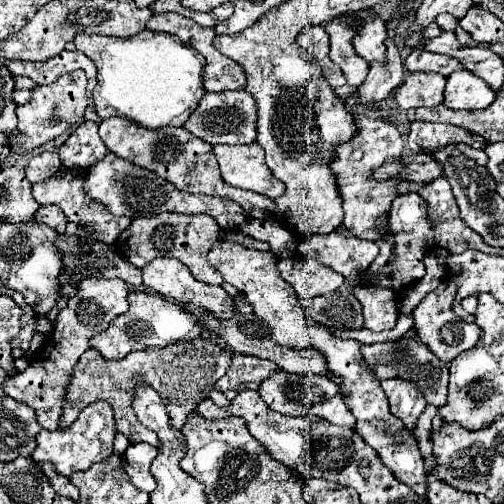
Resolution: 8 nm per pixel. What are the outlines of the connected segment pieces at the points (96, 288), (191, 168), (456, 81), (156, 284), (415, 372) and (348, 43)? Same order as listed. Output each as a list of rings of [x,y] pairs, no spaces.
[[[86,278],[78,284],[78,294],[68,298],[68,308],[60,310],[54,322],[52,336],[44,346],[42,354],[34,358],[26,370],[8,376],[4,382],[4,392],[18,402],[30,404],[36,410],[38,422],[46,430],[58,430],[62,420],[62,408],[66,404],[66,388],[70,384],[70,376],[74,366],[78,364],[80,356],[90,348],[88,340],[94,334],[100,334],[116,316],[128,310],[128,286],[126,282],[112,278],[112,280],[96,280]]]
[[[106,118],[102,120],[98,134],[102,142],[106,144],[108,152],[130,160],[132,164],[156,172],[160,178],[166,182],[174,184],[178,190],[188,192],[188,194],[206,194],[206,196],[224,196],[228,200],[234,200],[242,206],[248,218],[272,218],[274,216],[274,200],[250,192],[250,190],[240,190],[234,186],[228,186],[222,182],[220,172],[218,172],[218,162],[212,152],[212,146],[194,134],[190,134],[186,128],[174,128],[174,126],[164,126],[156,130],[148,130],[142,126],[136,126],[134,122],[126,118]]]
[[[468,70],[448,76],[444,90],[444,106],[452,110],[478,110],[494,102],[494,90]]]
[[[174,258],[152,260],[150,264],[146,264],[142,268],[142,274],[144,274],[144,286],[148,290],[156,292],[156,294],[162,294],[162,296],[168,296],[168,298],[174,298],[174,300],[180,300],[180,302],[188,302],[188,304],[200,306],[204,310],[210,310],[218,318],[234,316],[234,300],[224,292],[224,288],[222,286],[210,286],[210,284],[204,284],[204,282],[196,280],[180,260],[174,260]]]
[[[416,336],[404,338],[398,344],[384,342],[384,344],[368,344],[364,346],[364,360],[370,368],[374,368],[378,380],[400,376],[406,380],[414,380],[418,388],[424,392],[428,404],[444,404],[446,402],[446,384],[448,384],[448,366],[440,362]]]
[[[342,14],[322,24],[330,36],[330,60],[342,70],[348,86],[362,84],[368,72],[368,64],[358,58],[352,48],[354,32],[358,32],[358,20],[360,18],[356,14]]]

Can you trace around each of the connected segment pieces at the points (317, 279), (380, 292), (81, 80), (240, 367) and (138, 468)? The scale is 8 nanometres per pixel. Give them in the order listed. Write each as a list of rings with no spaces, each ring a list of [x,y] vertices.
[[[298,256],[294,260],[280,258],[278,272],[294,288],[298,298],[316,298],[334,292],[344,284],[344,276],[338,276],[332,268],[322,268],[316,260],[306,256]]]
[[[356,288],[354,296],[364,308],[364,328],[380,332],[396,326],[398,296],[392,288]]]
[[[74,70],[70,74],[60,76],[50,86],[36,86],[32,90],[32,100],[24,106],[18,106],[18,134],[10,138],[10,146],[14,152],[28,152],[36,146],[46,144],[48,140],[66,132],[72,124],[78,124],[84,116],[86,102],[86,76],[82,70]]]
[[[234,356],[230,368],[226,370],[226,374],[214,384],[216,390],[226,392],[232,388],[238,388],[246,382],[256,382],[260,384],[264,378],[270,376],[270,372],[278,370],[278,366],[270,360],[262,360],[256,356]]]
[[[130,444],[124,452],[124,470],[132,474],[132,484],[140,490],[152,492],[156,488],[156,480],[150,474],[150,464],[158,456],[158,448],[150,444]]]

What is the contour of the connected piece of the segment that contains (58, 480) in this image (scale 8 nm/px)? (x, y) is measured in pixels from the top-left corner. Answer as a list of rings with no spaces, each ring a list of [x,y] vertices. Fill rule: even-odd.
[[[42,464],[42,472],[50,478],[52,488],[54,488],[60,496],[66,496],[66,498],[78,502],[78,488],[76,488],[68,478],[58,476],[58,474],[54,472],[54,468],[50,468],[50,464]]]

